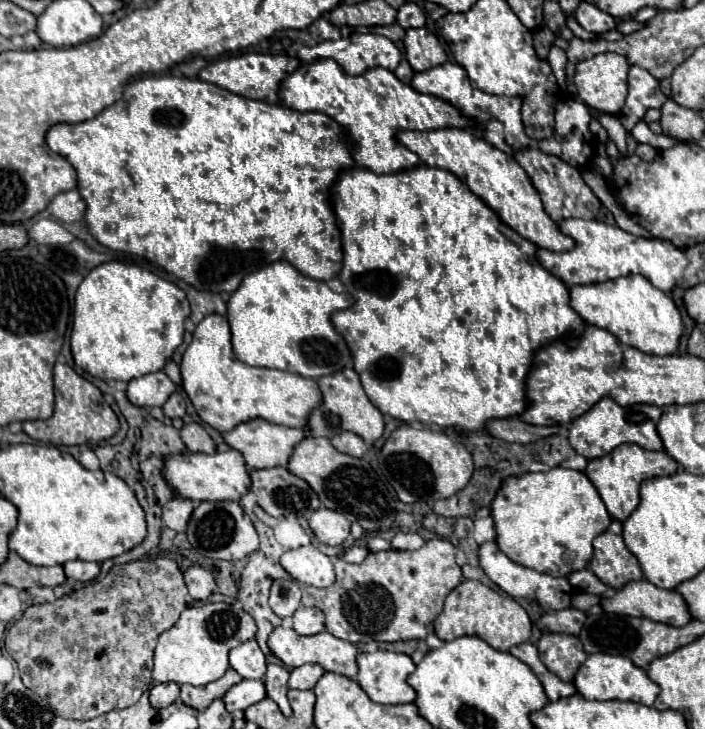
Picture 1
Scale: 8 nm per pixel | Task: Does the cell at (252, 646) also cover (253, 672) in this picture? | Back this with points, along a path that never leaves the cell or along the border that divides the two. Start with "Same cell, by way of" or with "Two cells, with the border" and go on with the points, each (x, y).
Same cell, by way of (239, 659), (251, 673)

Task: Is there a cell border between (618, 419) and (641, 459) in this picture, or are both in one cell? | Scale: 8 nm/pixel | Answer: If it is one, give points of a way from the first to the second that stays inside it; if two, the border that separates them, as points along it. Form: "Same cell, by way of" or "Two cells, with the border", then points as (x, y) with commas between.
Two cells, with the border (589, 460), (604, 457), (604, 455), (614, 451), (616, 447), (626, 443), (635, 443), (642, 447), (642, 449), (650, 451), (664, 451)

